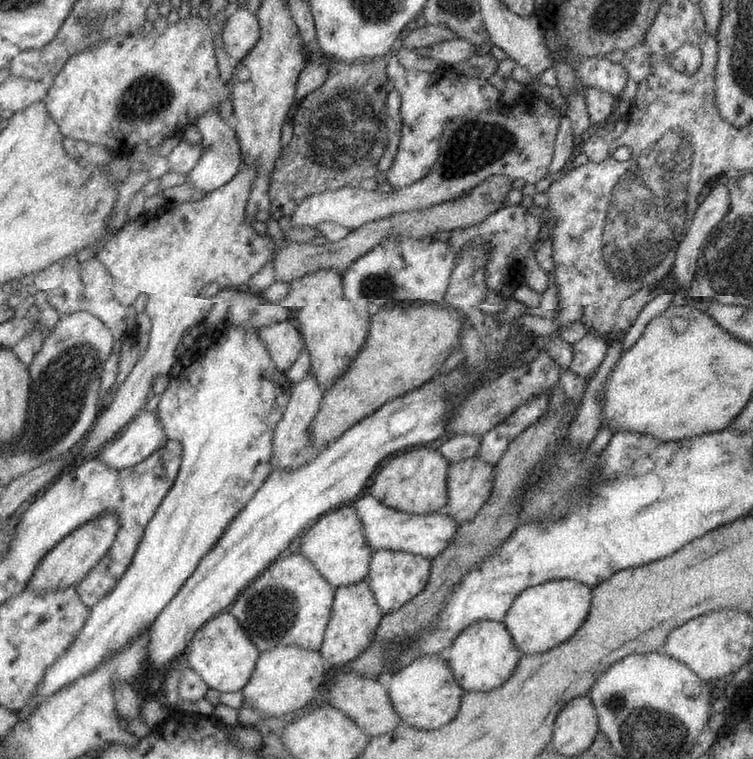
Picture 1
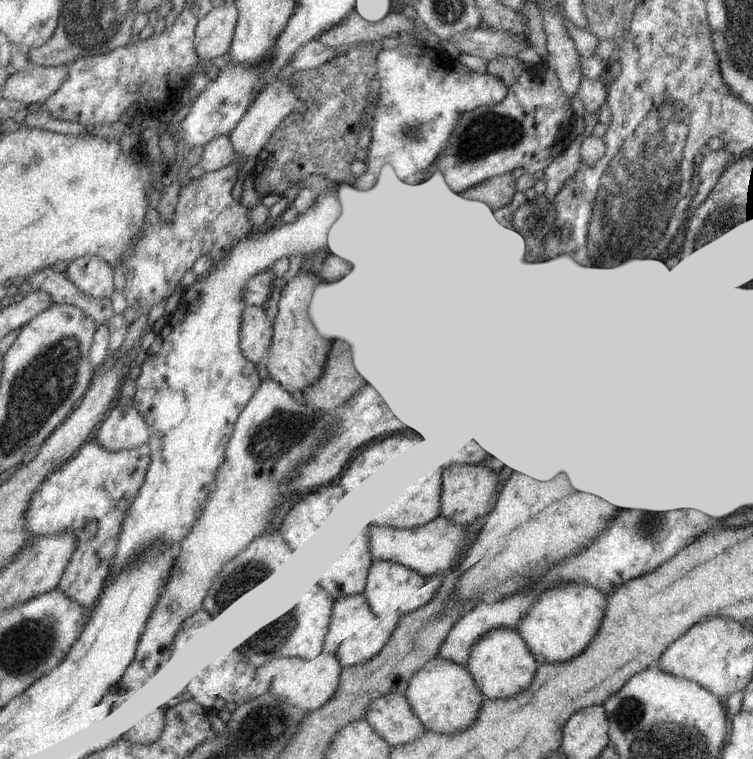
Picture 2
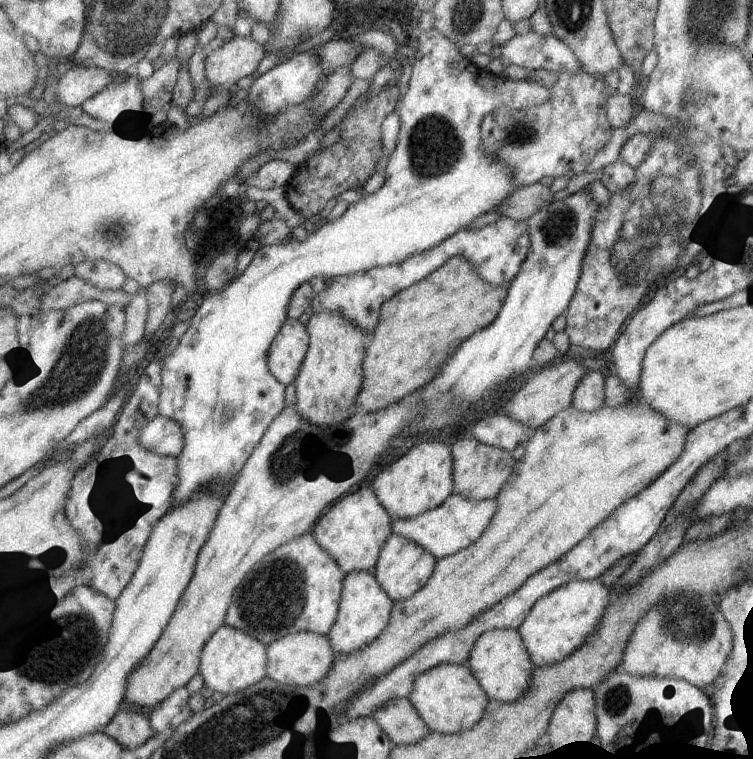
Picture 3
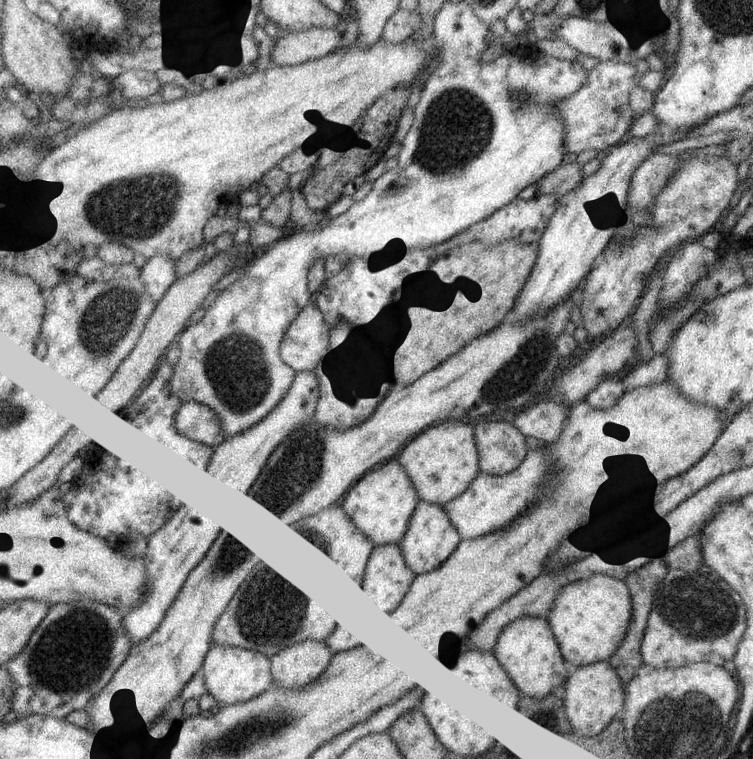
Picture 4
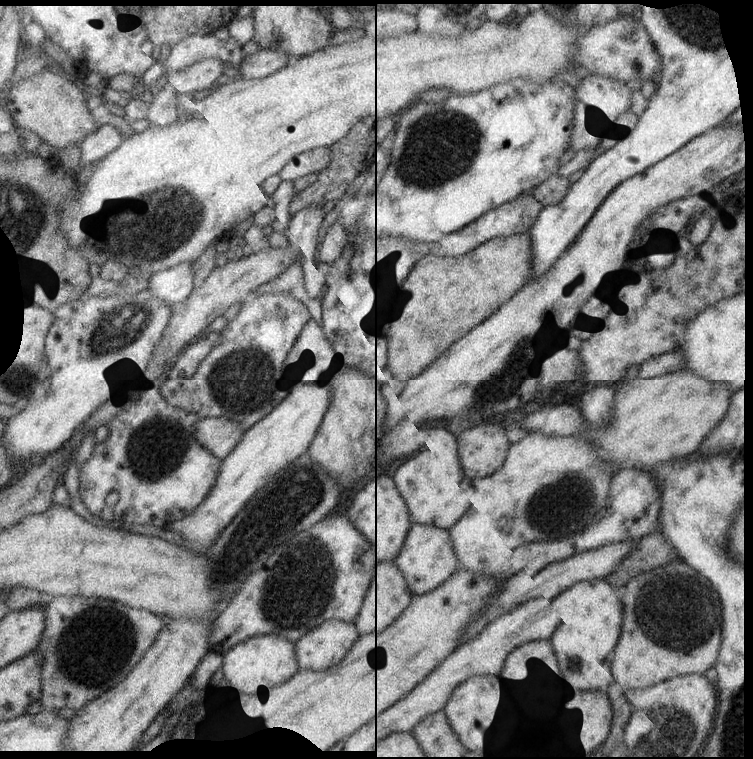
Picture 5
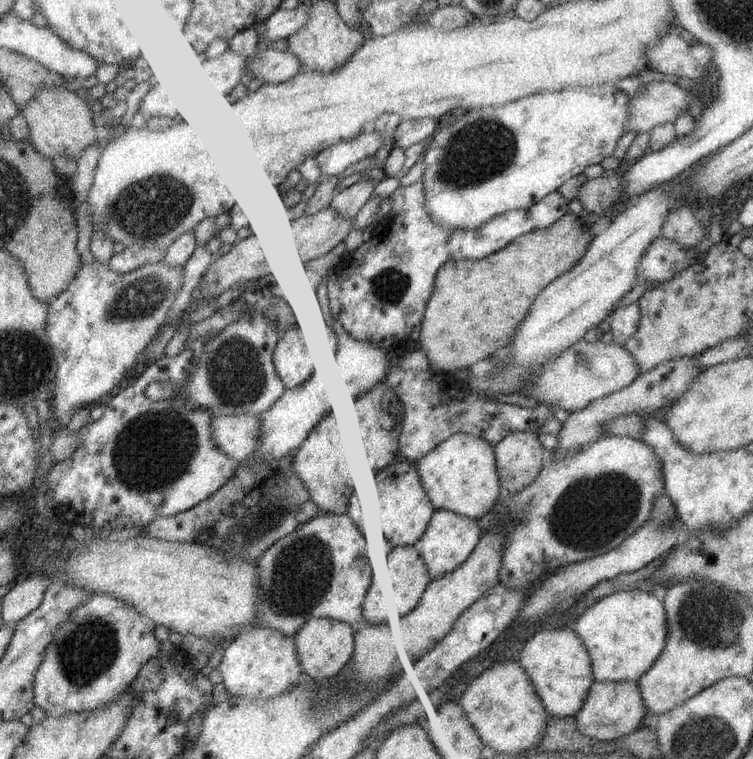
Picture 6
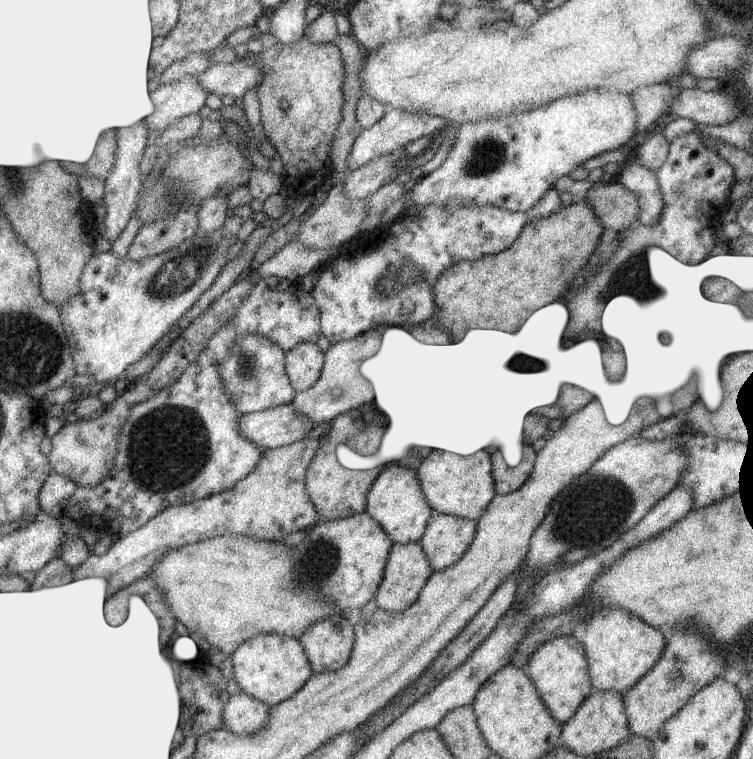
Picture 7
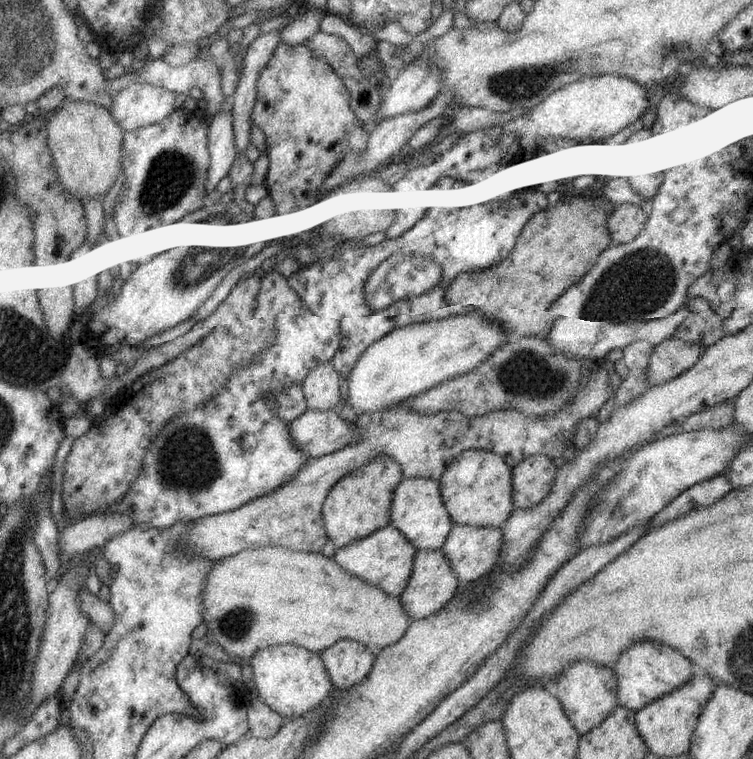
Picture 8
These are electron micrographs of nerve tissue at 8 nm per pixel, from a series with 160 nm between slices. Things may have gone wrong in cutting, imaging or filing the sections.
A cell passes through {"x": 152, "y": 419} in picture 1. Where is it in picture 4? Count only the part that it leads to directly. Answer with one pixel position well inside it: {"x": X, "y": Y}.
{"x": 193, "y": 419}

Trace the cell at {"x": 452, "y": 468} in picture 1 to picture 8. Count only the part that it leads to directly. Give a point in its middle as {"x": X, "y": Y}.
{"x": 531, "y": 480}

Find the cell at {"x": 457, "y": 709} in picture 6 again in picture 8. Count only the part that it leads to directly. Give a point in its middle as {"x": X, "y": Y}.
{"x": 486, "y": 745}

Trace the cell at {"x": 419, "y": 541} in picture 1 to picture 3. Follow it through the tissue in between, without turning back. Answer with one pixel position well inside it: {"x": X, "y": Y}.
{"x": 457, "y": 523}

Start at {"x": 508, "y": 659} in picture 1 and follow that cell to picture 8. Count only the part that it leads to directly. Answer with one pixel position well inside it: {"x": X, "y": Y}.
{"x": 587, "y": 693}

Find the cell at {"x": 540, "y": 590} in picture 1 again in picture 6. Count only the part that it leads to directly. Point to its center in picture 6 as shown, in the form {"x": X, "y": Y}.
{"x": 624, "y": 632}

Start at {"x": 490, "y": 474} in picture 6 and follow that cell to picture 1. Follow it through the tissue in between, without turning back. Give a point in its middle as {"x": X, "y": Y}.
{"x": 414, "y": 482}

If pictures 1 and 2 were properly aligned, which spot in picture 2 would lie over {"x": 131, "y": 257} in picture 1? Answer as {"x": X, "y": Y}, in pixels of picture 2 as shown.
{"x": 125, "y": 250}

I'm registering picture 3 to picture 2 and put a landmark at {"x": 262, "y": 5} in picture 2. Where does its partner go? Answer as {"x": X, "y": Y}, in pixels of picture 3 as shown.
{"x": 290, "y": 26}

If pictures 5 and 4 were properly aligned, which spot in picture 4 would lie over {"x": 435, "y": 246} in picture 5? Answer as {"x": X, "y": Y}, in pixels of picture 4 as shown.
{"x": 459, "y": 238}

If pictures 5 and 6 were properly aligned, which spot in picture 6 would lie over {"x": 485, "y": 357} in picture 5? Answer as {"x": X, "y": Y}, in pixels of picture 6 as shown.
{"x": 509, "y": 358}

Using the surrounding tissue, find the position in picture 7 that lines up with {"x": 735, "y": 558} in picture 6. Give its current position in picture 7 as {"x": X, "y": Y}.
{"x": 722, "y": 563}

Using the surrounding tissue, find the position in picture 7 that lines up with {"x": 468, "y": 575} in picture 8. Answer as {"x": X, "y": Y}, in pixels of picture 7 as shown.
{"x": 454, "y": 563}

